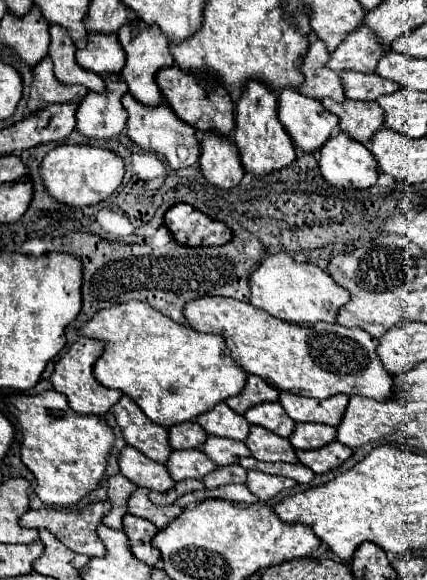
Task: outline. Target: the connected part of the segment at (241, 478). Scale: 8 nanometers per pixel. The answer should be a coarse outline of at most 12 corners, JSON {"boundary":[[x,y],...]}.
{"boundary":[[239,463],[217,467],[203,477],[207,489],[245,483],[247,471]]}

